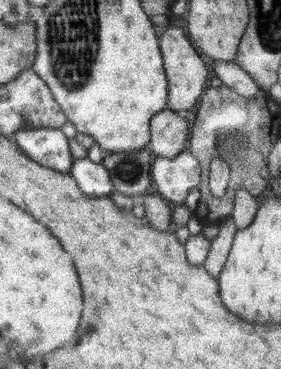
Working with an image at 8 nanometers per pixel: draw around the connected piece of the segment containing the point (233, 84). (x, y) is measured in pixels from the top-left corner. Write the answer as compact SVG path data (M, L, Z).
M214 60L212 72L214 72L214 77L222 82L222 85L232 89L236 95L240 95L248 101L254 101L260 93L264 93L237 64Z

